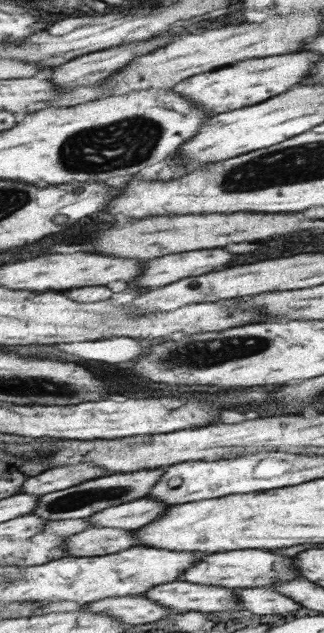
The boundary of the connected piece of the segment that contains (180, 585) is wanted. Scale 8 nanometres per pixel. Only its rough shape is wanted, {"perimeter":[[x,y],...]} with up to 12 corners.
{"perimeter":[[179,580],[144,594],[176,612],[237,610],[231,588]]}

